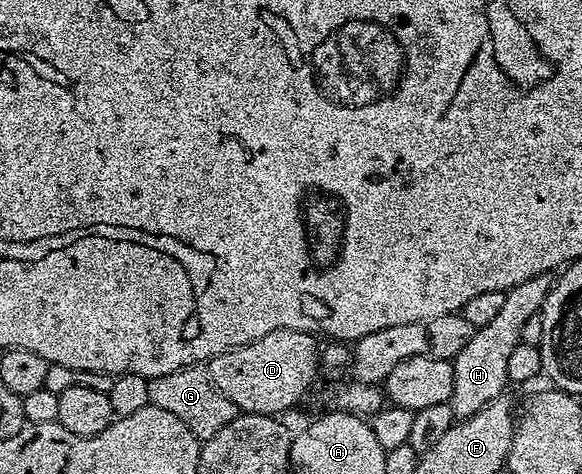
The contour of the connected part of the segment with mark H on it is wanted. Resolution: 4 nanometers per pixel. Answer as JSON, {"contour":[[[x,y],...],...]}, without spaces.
{"contour":[[[538,274],[534,278],[526,278],[526,282],[518,282],[518,286],[509,288],[504,293],[504,301],[498,315],[486,322],[486,326],[473,331],[470,342],[452,361],[454,370],[454,390],[452,391],[452,415],[456,418],[478,414],[490,402],[501,399],[505,395],[504,387],[510,381],[506,374],[506,358],[514,351],[514,346],[522,342],[520,336],[528,323],[537,319],[540,307],[546,302],[546,294],[550,294],[553,277],[549,274]]]}

